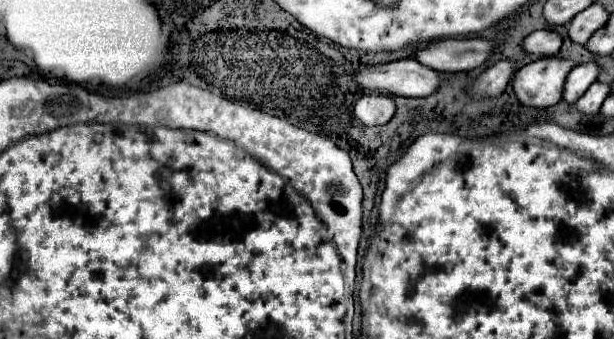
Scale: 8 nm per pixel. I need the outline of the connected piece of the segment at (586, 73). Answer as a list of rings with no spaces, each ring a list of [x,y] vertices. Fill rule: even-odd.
[[[586,63],[586,65],[574,67],[566,77],[562,101],[576,103],[580,99],[580,95],[596,81],[596,77],[598,77],[598,65],[596,63]]]

